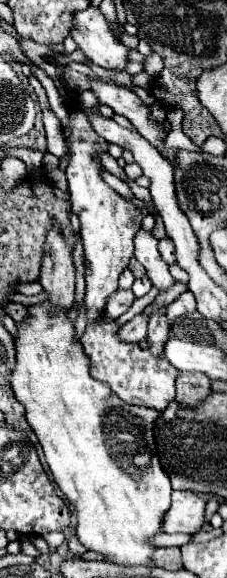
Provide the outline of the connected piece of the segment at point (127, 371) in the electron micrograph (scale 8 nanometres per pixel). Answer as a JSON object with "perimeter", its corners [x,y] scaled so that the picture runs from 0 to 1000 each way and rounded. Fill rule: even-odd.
{"perimeter":[[[445,538],[427,559],[410,555],[388,561],[374,576],[357,580],[357,593],[410,631],[401,635],[410,652],[480,663],[489,676],[515,680],[551,697],[718,711],[771,687],[771,656],[797,642],[744,631],[744,625],[727,625],[727,611],[674,618],[656,604],[621,604],[612,597],[533,590],[520,573],[515,554],[471,548],[463,538]]]}

